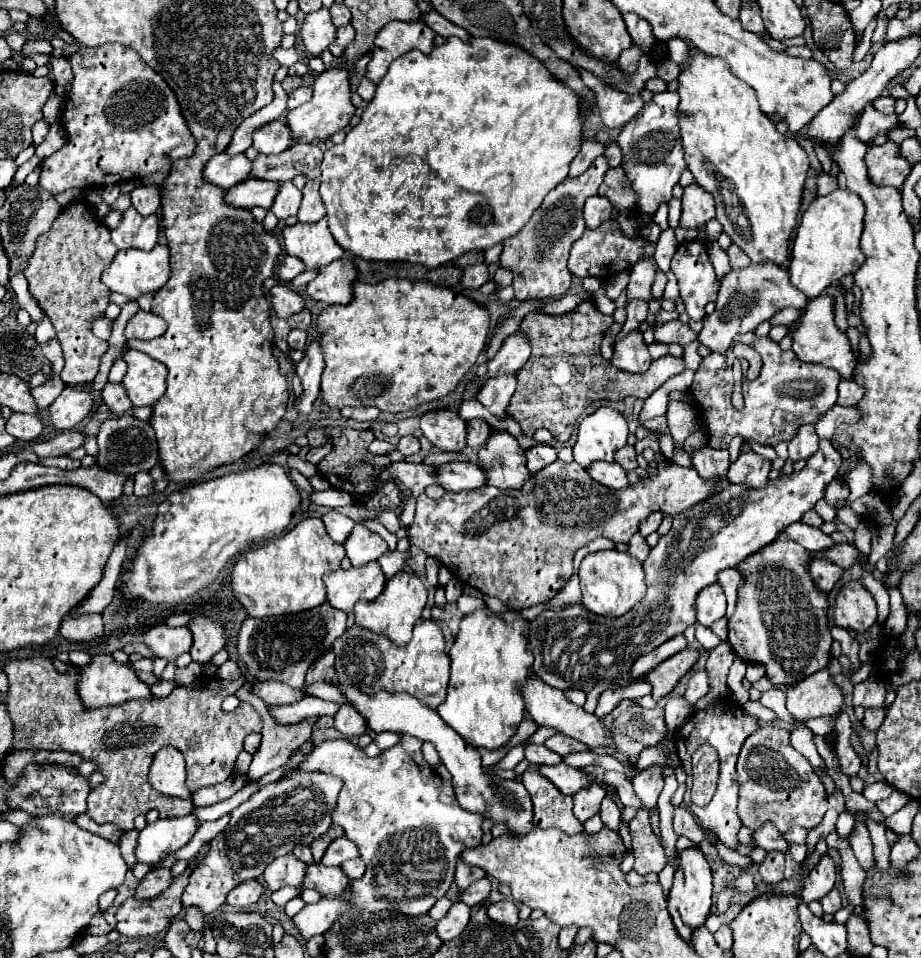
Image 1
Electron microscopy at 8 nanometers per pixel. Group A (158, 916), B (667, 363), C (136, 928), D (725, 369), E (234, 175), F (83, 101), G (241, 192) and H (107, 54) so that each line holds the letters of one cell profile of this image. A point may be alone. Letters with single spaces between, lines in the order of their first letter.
A C
B
D
E
F H
G

